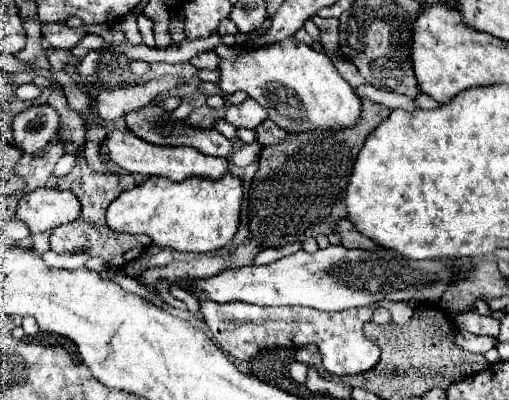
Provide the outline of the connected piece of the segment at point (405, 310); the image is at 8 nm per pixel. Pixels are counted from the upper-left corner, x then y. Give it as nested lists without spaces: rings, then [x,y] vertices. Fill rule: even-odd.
[[[383,302],[385,308],[389,308],[392,319],[397,325],[404,325],[413,316],[413,308],[403,304],[403,302]]]

